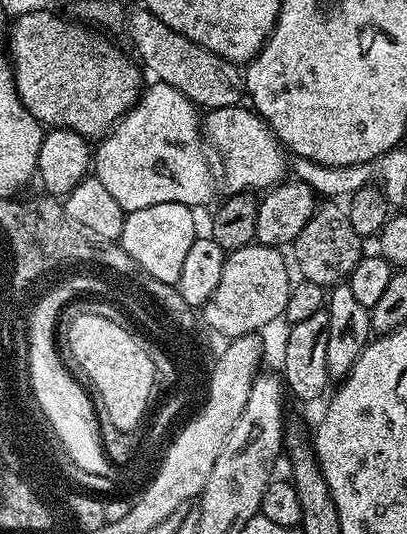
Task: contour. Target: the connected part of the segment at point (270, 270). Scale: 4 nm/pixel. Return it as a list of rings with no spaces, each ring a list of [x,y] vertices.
[[[258,244],[228,253],[217,292],[213,292],[213,296],[209,296],[209,300],[201,308],[204,323],[208,327],[211,325],[216,330],[213,330],[216,335],[232,340],[246,334],[259,334],[270,322],[286,315],[292,296],[293,279],[287,271],[283,253],[280,247]]]

